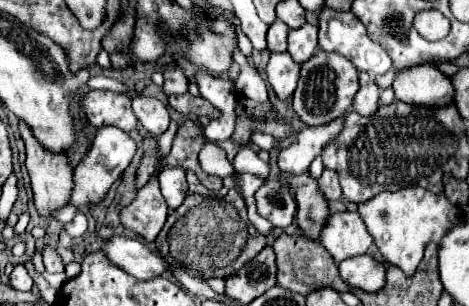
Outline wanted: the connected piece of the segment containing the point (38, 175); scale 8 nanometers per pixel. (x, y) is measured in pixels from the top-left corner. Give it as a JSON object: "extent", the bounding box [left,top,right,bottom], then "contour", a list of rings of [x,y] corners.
{"extent":[20,122,74,220],"contour":[[[20,122],[20,134],[26,144],[26,168],[28,168],[28,174],[32,180],[34,208],[44,220],[56,220],[56,210],[66,208],[72,198],[74,182],[72,182],[72,168],[68,164],[68,158],[64,158],[64,154],[58,156],[58,154],[50,154],[48,150],[44,150],[36,142],[36,138],[32,136],[32,132],[28,130],[28,126],[24,122]]]}

